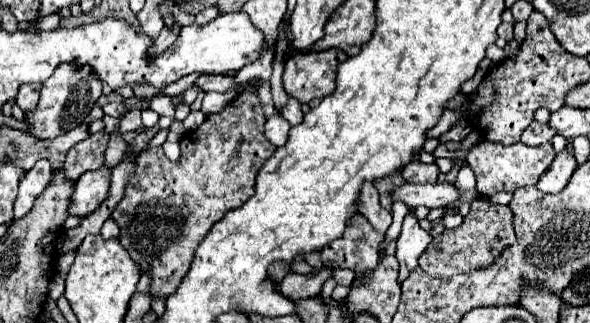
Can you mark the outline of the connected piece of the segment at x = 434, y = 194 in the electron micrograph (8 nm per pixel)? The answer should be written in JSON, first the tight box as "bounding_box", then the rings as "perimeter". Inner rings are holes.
{"bounding_box":[393,182,459,208],"perimeter":[[[449,182],[403,184],[401,188],[393,190],[393,202],[397,200],[405,202],[409,208],[417,208],[417,206],[441,208],[459,200],[459,188]]]}

